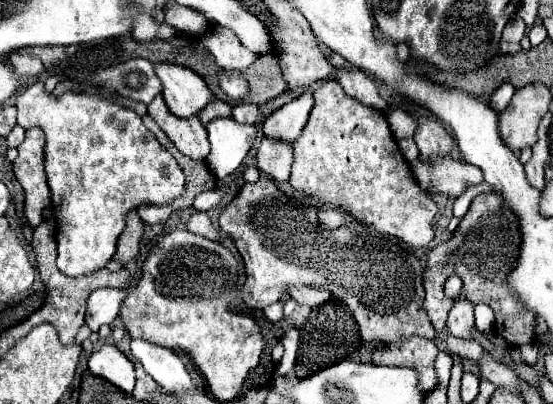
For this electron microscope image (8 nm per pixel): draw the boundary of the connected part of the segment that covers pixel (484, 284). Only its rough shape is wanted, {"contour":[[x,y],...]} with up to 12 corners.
{"contour":[[478,194],[450,240],[428,252],[422,308],[442,332],[444,280],[488,304],[510,346],[534,340],[536,316],[506,276],[518,220]]}

